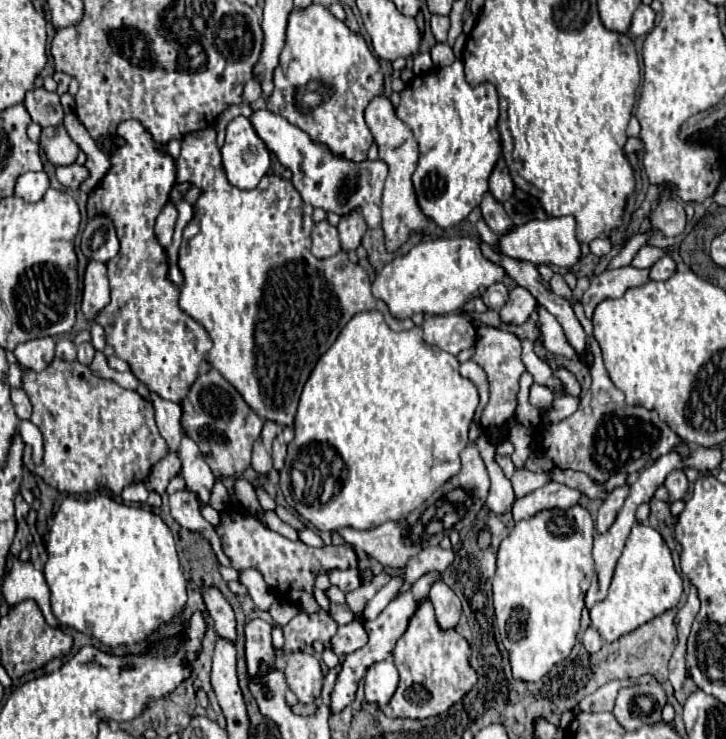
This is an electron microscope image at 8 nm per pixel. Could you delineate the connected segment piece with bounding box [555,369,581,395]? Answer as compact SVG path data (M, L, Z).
M559 369L559 371L555 371L555 375L563 381L563 387L565 387L567 395L579 395L581 393L581 387L579 387L577 379L573 377L573 373L569 373L567 369Z

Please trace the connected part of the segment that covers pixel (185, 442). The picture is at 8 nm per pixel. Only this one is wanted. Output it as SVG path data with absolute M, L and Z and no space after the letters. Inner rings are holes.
M189 437L181 439L181 461L183 461L181 477L185 479L187 487L195 489L195 493L199 495L201 505L207 507L211 491L215 487L215 475L211 473L205 459L199 455L197 443L191 441Z

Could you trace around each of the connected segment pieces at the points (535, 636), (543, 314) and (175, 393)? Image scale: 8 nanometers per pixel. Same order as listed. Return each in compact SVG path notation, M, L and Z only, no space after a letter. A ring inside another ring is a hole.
M581 505L569 509L545 509L531 519L515 523L513 531L501 541L497 551L497 573L493 579L493 605L497 627L505 629L503 645L509 653L513 677L525 683L535 683L547 675L557 661L563 661L575 643L577 629L580 629L583 599L593 579L593 535L595 525L589 511Z
M539 307L539 323L541 323L541 333L543 333L543 345L551 351L551 353L557 353L557 355L563 355L563 357L569 357L569 359L579 359L583 363L587 363L587 353L577 353L569 343L567 343L567 337L563 333L563 327L559 325L559 321L545 309L545 307Z
M127 119L117 125L117 131L113 135L105 135L105 141L115 143L117 139L123 139L123 145L115 145L111 151L107 151L109 157L109 171L103 175L103 179L89 191L87 197L87 215L107 215L113 221L113 227L117 231L121 249L119 253L107 263L107 275L111 283L111 301L107 307L103 307L95 321L105 329L105 339L109 345L113 345L115 355L129 363L133 375L149 387L155 395L161 399L179 403L193 381L197 379L197 369L201 359L211 349L211 337L195 319L191 319L185 311L179 307L179 287L169 279L169 263L167 253L157 243L155 235L155 219L169 201L169 193L175 185L177 177L177 165L171 155L163 151L163 145L145 131L145 127L137 119Z

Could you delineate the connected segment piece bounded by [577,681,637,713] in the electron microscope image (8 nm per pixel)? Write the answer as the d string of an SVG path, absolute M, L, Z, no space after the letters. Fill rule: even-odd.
M609 681L607 685L599 687L595 693L587 695L581 703L579 703L579 711L587 711L587 713L597 713L597 711L613 711L615 705L615 697L617 691L625 685L633 685L637 681Z

